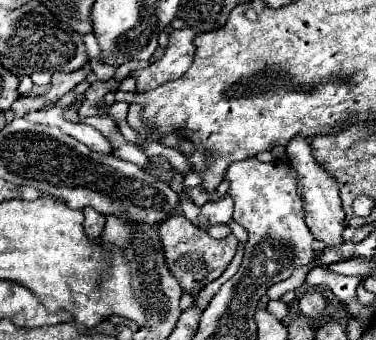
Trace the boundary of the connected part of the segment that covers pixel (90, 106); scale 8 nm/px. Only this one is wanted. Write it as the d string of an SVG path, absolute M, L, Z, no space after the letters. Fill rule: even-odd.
M113 77L109 81L95 81L87 91L85 91L85 101L79 107L79 117L91 117L91 115L109 115L103 103L103 95L107 95L109 91L117 89L119 81Z

